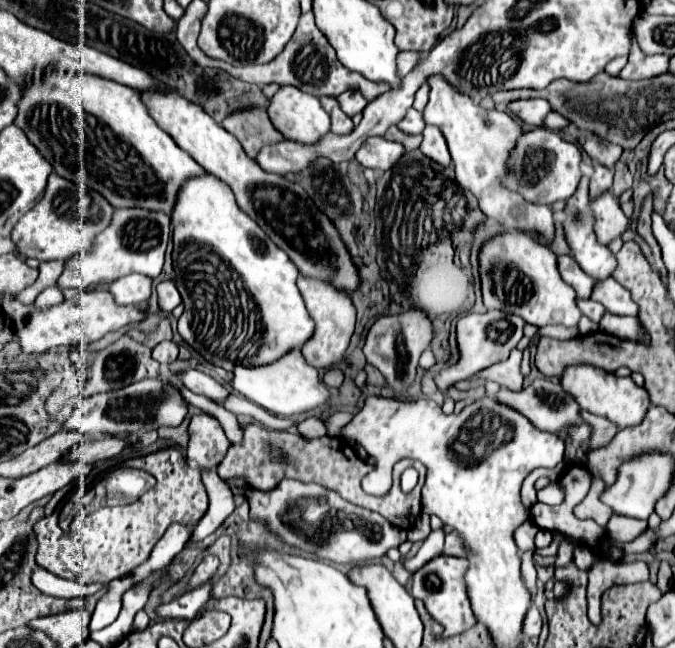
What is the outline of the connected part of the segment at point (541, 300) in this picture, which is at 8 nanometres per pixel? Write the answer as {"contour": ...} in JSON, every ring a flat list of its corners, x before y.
{"contour":[[524,231,502,233,482,247,480,277,486,309,500,309,522,317,526,323,578,327,582,311,576,305,576,291,562,281,558,257,548,245,538,243]]}

